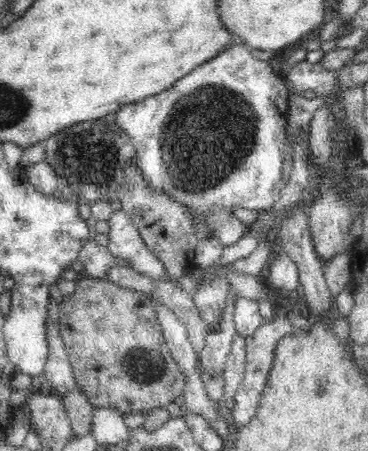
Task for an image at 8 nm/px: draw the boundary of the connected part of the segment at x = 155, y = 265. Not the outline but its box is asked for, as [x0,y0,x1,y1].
[107,209,173,280]

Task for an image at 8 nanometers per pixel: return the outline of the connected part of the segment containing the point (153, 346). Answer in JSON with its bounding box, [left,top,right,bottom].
[59,276,185,416]

